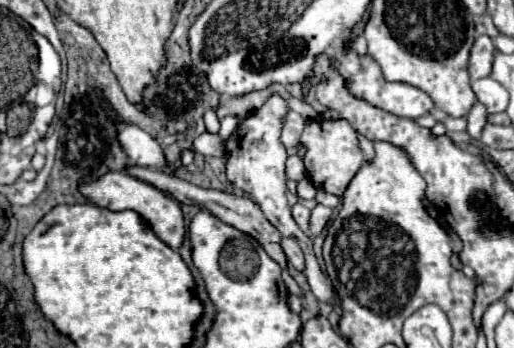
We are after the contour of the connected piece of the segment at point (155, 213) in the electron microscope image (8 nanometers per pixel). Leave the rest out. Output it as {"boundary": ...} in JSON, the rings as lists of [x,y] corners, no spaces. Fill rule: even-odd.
{"boundary":[[[107,171],[107,175],[101,175],[95,181],[83,179],[83,183],[79,183],[79,191],[85,199],[89,199],[91,203],[95,203],[99,207],[105,207],[111,211],[125,211],[125,209],[137,211],[163,243],[167,243],[171,249],[181,247],[183,235],[185,235],[185,223],[183,223],[183,215],[181,215],[181,205],[171,195],[167,195],[167,193],[151,187],[149,183],[143,183],[123,171]]]}

